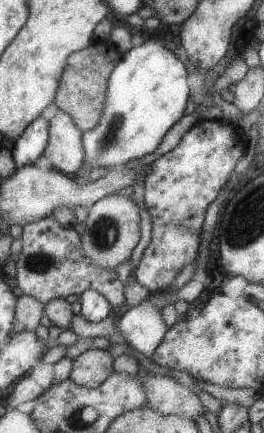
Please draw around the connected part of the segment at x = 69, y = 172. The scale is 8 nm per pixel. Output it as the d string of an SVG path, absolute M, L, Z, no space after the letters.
M56 111L49 120L49 139L44 157L54 170L71 178L81 169L85 157L82 131L64 111Z

